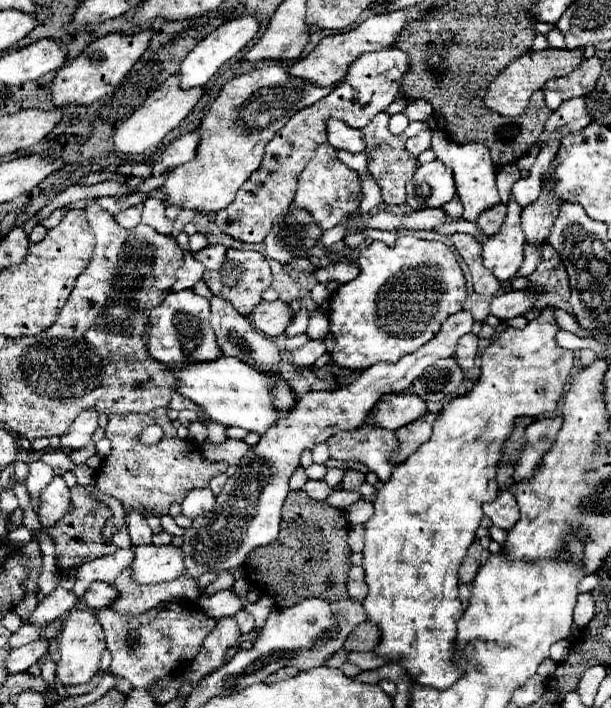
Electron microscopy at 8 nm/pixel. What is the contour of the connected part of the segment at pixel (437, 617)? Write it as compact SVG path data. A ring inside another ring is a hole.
M544 307L542 313L530 321L524 329L514 329L514 327L508 327L504 329L496 341L492 341L480 355L482 359L482 365L480 365L480 379L474 383L472 391L468 391L466 395L460 395L456 399L452 399L450 403L446 403L438 415L438 419L434 421L434 433L430 437L430 441L422 443L416 453L412 453L404 463L396 465L392 469L392 477L382 485L382 489L378 491L376 495L376 503L374 503L374 515L368 519L366 523L366 547L364 547L364 571L366 571L366 583L370 587L366 599L364 599L364 609L368 613L368 619L378 623L380 631L382 631L382 639L380 639L380 645L374 649L376 653L382 653L384 657L390 657L394 663L400 663L412 677L414 683L420 683L424 687L434 687L434 689L448 689L458 677L460 677L460 669L458 665L452 661L452 651L454 651L454 639L456 639L456 623L458 619L462 617L464 609L462 609L462 603L460 603L460 597L458 597L458 567L460 567L460 561L462 557L466 555L466 549L470 547L470 543L476 539L476 529L480 527L480 519L482 519L482 503L484 501L494 501L496 495L498 495L498 485L496 485L496 469L498 469L498 463L502 459L502 445L504 441L510 437L512 429L514 429L514 423L516 423L516 417L522 417L522 415L530 415L530 417L538 417L540 413L546 413L546 411L554 411L558 407L558 399L562 397L564 393L564 385L568 381L568 375L572 371L572 365L574 365L574 353L568 351L568 349L562 349L558 343L556 343L556 333L558 333L558 323L554 319L554 307Z

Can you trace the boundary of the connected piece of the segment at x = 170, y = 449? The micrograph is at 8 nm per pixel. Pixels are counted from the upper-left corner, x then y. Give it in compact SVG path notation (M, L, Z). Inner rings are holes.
M154 409L150 413L128 413L124 417L110 417L104 437L110 439L112 451L102 461L102 467L96 473L96 487L98 491L116 497L122 501L126 511L150 511L152 515L160 517L168 513L172 503L182 503L186 493L194 487L208 487L210 479L226 473L226 463L210 463L200 453L196 443L186 439L178 439L172 421L166 415L166 409ZM148 425L164 427L164 437L156 445L142 445L138 435ZM168 427L168 431L166 431Z

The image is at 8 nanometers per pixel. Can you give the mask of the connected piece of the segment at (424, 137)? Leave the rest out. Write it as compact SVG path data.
M424 129L424 131L420 131L418 135L414 135L414 137L410 137L408 139L408 153L412 153L412 155L420 155L424 149L428 149L430 147L430 139L432 139L432 131L430 129Z

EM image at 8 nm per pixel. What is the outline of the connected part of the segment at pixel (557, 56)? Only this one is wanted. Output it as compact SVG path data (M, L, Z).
M544 49L540 53L526 53L522 57L518 57L516 61L512 61L504 73L500 73L488 89L488 95L484 99L484 105L492 111L498 111L500 115L506 117L516 117L522 115L530 95L536 89L542 89L546 81L556 79L556 77L564 77L568 73L572 73L576 67L580 67L580 63L584 61L584 49Z

